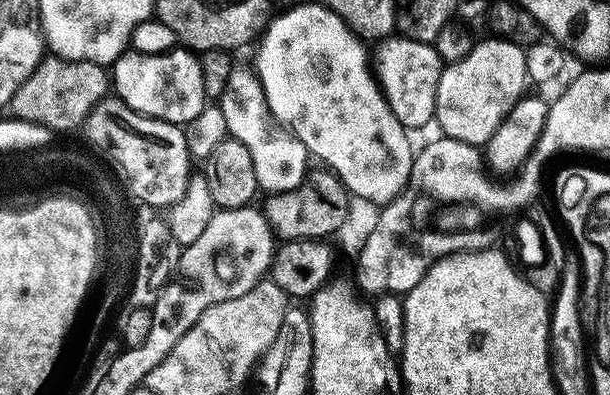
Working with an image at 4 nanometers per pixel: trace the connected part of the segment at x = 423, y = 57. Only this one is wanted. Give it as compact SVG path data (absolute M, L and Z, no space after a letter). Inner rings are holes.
M392 34L378 41L376 48L379 49L373 52L373 71L387 97L387 104L408 130L425 126L425 122L435 118L437 82L445 67L445 60L439 57L435 47L434 43L426 44L402 34Z

